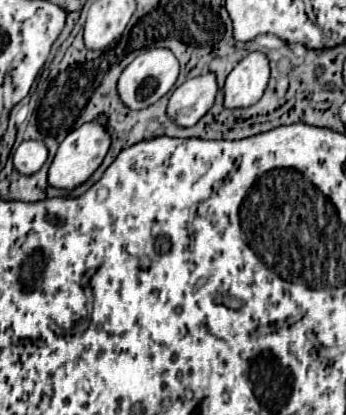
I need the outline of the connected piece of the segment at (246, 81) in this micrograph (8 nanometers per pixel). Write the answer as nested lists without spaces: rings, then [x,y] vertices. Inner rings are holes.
[[[253,51],[243,57],[225,81],[225,107],[235,109],[257,103],[267,87],[269,69],[269,59],[261,51]]]

